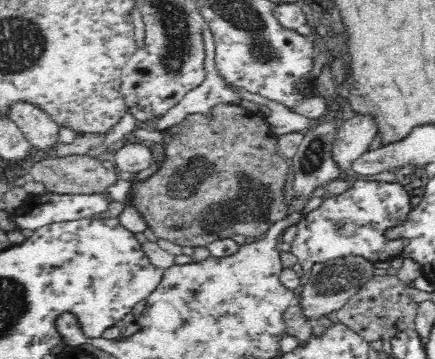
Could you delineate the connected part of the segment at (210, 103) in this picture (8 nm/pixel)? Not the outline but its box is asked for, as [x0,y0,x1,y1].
[154,23,242,133]

